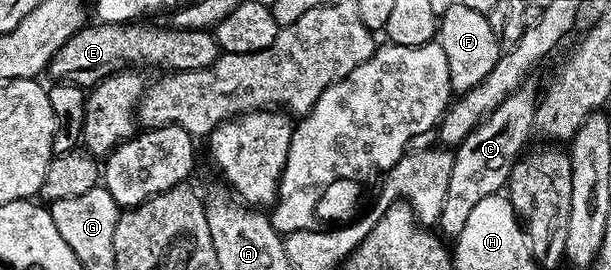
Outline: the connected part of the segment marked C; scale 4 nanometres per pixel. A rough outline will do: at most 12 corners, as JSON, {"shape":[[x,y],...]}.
{"shape":[[531,85],[455,148],[436,224],[457,238],[473,206],[507,186],[533,134]]}

